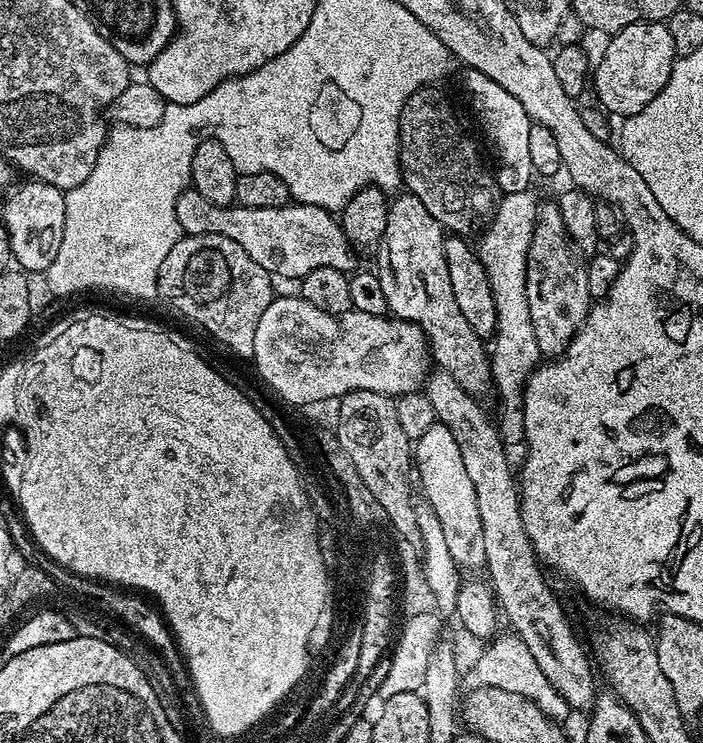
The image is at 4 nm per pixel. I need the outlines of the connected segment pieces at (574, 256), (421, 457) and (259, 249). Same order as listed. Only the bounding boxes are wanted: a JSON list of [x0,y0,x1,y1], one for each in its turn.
[[526,203,594,358],[414,423,485,567],[216,202,357,282]]

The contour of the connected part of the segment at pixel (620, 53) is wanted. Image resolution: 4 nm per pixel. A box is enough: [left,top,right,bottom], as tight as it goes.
[590,20,677,118]

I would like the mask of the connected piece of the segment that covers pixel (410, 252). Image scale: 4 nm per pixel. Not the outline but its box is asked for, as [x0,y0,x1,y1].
[374,194,494,394]

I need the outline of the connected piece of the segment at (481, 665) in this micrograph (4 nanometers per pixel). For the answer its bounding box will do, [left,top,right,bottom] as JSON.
[462,634,570,722]

